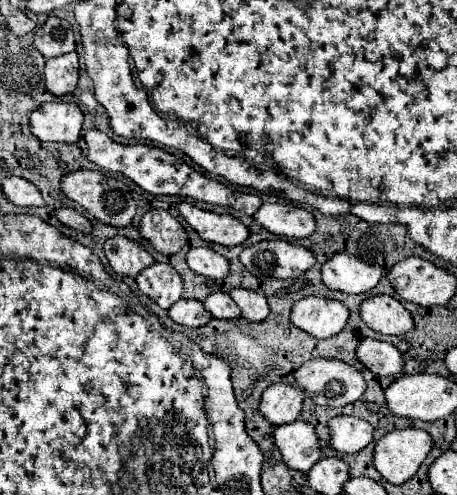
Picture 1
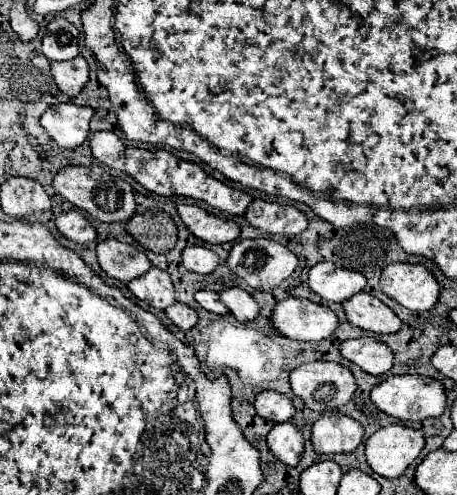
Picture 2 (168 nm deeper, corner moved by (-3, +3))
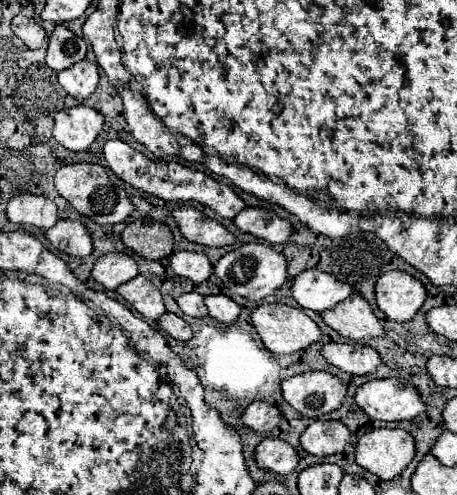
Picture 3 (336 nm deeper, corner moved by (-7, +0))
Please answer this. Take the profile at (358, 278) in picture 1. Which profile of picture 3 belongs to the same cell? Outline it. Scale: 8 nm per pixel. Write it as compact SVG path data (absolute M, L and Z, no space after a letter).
M315 268L301 272L295 278L291 290L299 306L313 312L325 312L355 294L355 288L351 288L351 284L343 284L331 274Z

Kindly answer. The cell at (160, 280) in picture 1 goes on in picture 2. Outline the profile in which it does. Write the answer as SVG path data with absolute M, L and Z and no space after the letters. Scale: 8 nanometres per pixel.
M151 267L145 275L129 281L127 289L133 293L133 297L149 303L159 311L165 311L169 305L175 303L175 289L171 277L157 267Z

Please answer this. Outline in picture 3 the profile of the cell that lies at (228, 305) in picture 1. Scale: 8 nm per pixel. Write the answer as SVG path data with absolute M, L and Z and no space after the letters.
M189 292L189 294L183 294L183 296L179 296L177 304L179 304L179 308L181 308L185 314L201 318L201 316L207 316L207 310L203 308L203 298L205 298L203 294Z

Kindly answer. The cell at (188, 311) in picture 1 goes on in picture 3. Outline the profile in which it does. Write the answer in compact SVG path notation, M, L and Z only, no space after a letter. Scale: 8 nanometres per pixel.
M171 312L163 314L163 316L159 318L159 324L161 324L161 328L163 328L165 332L169 332L175 340L187 342L187 340L191 340L191 336L193 336L191 326L189 326L181 316L177 316L177 314L171 314Z

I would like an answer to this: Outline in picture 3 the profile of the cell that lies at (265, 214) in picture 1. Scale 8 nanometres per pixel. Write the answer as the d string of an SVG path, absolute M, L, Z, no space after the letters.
M245 208L235 216L233 222L243 232L267 240L269 244L285 244L293 234L293 226L289 220L265 208Z

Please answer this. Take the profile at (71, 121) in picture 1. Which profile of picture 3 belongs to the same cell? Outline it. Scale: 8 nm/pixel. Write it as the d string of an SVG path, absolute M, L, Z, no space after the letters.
M73 106L55 114L53 138L69 150L87 150L103 128L103 114L89 106Z

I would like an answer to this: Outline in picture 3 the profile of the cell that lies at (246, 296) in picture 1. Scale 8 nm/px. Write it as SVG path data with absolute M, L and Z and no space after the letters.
M225 294L207 296L205 306L209 308L209 316L213 316L215 320L219 320L223 324L233 324L239 318L239 312L241 312L241 306Z

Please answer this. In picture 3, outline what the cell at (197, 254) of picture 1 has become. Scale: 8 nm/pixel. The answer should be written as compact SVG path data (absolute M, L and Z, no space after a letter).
M175 252L171 254L171 268L175 270L175 274L189 278L195 284L207 280L213 272L213 266L203 252Z

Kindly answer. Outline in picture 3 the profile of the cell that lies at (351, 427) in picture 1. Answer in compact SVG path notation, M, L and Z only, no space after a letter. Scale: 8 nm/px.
M313 420L301 434L301 446L313 456L343 452L351 440L351 430L339 420Z

